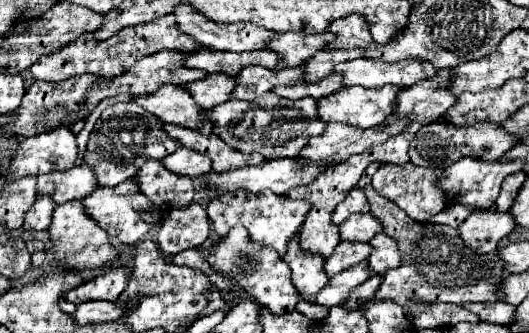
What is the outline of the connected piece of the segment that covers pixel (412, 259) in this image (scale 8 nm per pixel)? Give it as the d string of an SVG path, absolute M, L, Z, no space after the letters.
M373 162L363 172L357 188L361 188L371 204L371 214L381 220L383 230L397 240L401 252L401 266L389 270L383 278L381 288L375 298L391 298L405 308L407 298L421 302L451 302L451 304L469 304L469 302L493 302L497 294L493 294L493 286L497 286L497 278L501 274L509 274L501 266L501 256L495 250L493 254L473 254L469 246L461 242L457 228L429 222L413 222L405 210L401 210L395 202L389 202L371 186L371 178L379 168L379 162Z

